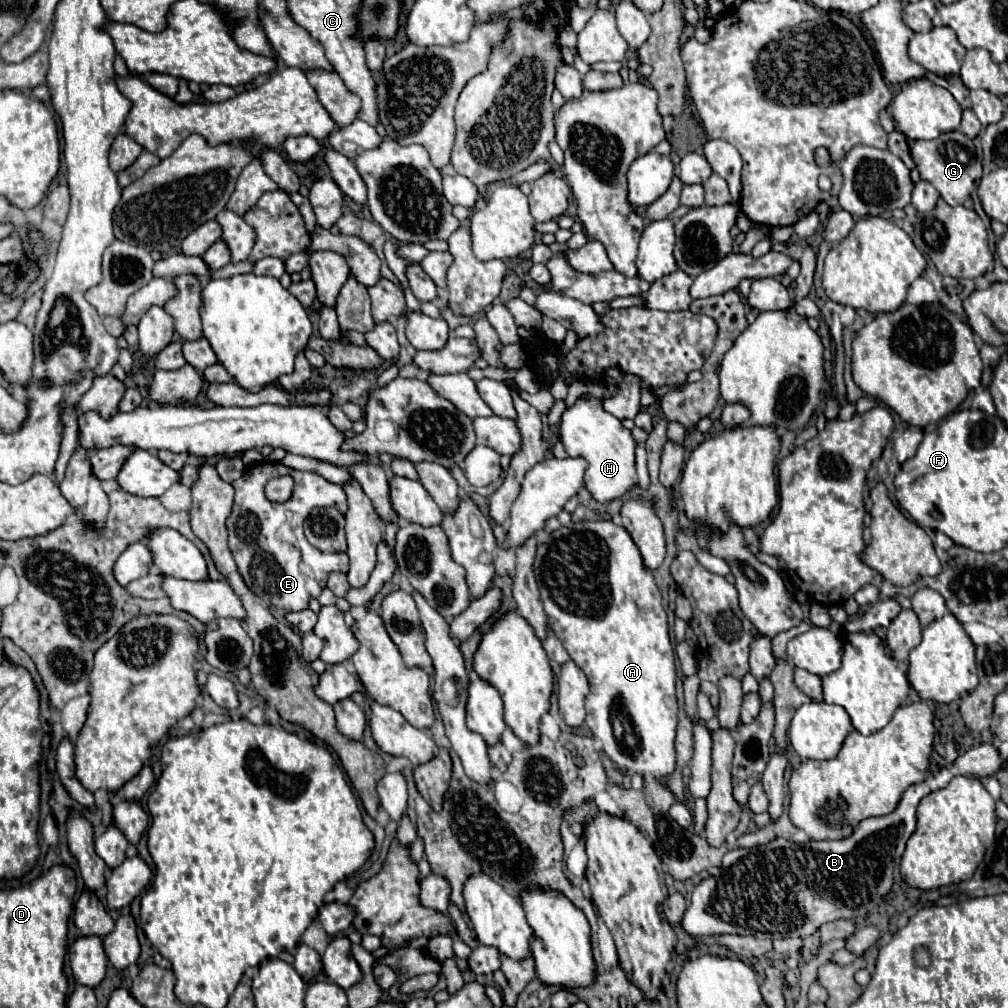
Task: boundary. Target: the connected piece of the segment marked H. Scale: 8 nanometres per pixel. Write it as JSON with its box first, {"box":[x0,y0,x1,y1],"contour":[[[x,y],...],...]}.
{"box":[561,398,637,504],"contour":[[[581,398],[575,402],[573,408],[567,408],[561,416],[561,442],[571,458],[585,458],[587,460],[587,470],[585,470],[585,488],[591,492],[591,496],[605,504],[615,498],[621,498],[627,490],[631,490],[637,484],[637,472],[635,472],[635,440],[627,428],[623,428],[621,420],[615,416],[607,414],[603,410],[603,402],[597,398]]]}

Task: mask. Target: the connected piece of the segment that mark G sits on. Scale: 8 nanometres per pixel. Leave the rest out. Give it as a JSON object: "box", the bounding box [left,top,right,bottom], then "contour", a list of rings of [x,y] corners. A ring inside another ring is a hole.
{"box":[911,130,981,204],"contour":[[[957,130],[945,132],[935,140],[917,140],[911,146],[911,156],[921,178],[931,182],[947,204],[963,204],[981,178],[981,162],[975,156],[973,140]]]}

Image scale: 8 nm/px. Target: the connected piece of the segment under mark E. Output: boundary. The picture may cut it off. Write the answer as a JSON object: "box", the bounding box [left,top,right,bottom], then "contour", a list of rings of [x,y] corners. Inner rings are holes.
{"box":[227,462,347,612],"contour":[[[261,462],[245,468],[243,476],[233,482],[235,504],[227,518],[229,550],[237,562],[237,570],[245,584],[267,604],[285,608],[287,612],[301,612],[309,608],[311,598],[319,598],[331,572],[347,572],[347,554],[325,554],[313,548],[303,536],[303,522],[313,508],[334,507],[347,512],[347,496],[341,486],[327,482],[319,474],[299,472],[281,462]],[[291,474],[295,480],[293,496],[285,502],[269,502],[265,498],[265,484],[275,476]]]}

